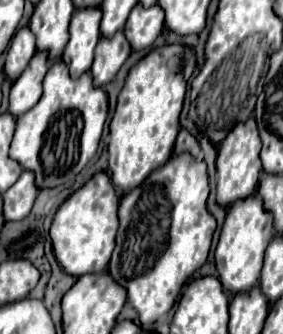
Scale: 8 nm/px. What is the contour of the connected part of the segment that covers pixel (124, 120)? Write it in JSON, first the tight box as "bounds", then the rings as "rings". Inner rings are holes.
{"bounds":[108,44,196,192],"rings":[[[172,44],[152,50],[128,74],[126,84],[118,96],[118,106],[110,122],[108,164],[116,188],[128,192],[138,188],[150,172],[164,166],[174,148],[180,132],[180,112],[186,98],[188,78],[196,66],[194,50],[188,46]]]}

